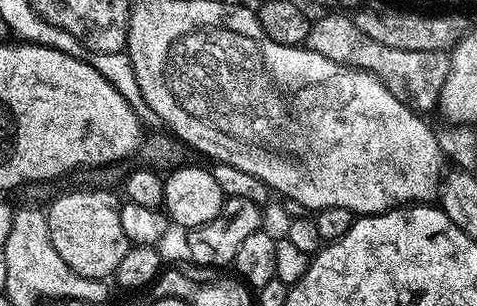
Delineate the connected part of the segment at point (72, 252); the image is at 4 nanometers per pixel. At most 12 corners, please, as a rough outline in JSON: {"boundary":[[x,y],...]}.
{"boundary":[[106,189],[62,193],[52,244],[85,277],[113,278],[131,247]]}

